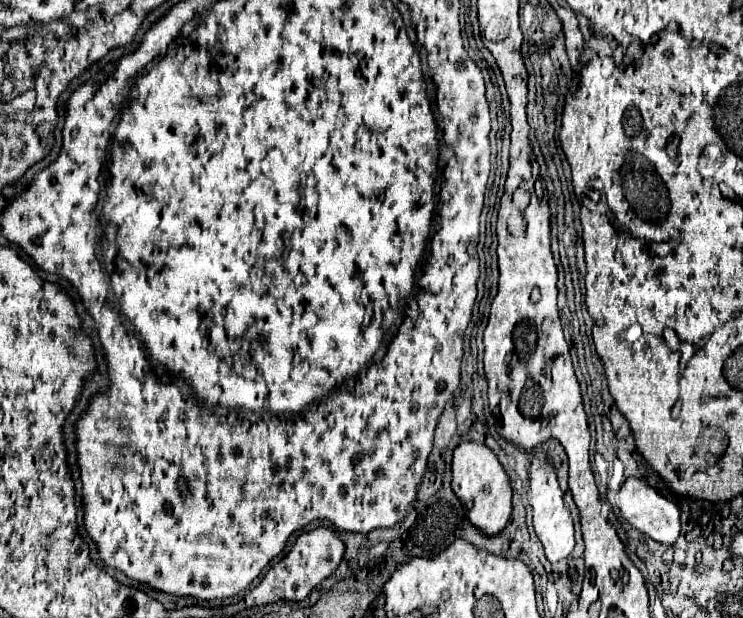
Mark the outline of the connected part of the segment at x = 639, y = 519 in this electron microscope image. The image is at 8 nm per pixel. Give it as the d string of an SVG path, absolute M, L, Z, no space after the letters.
M627 479L619 493L617 493L617 503L619 503L619 509L623 513L623 517L629 521L631 527L639 529L643 535L651 537L653 541L659 541L659 543L665 543L665 545L673 545L681 533L681 517L679 517L679 507L665 499L661 493L657 493L651 485L647 485L647 481L643 479Z

